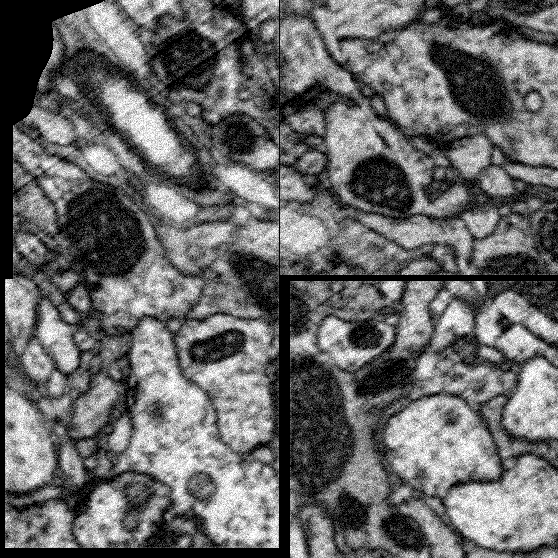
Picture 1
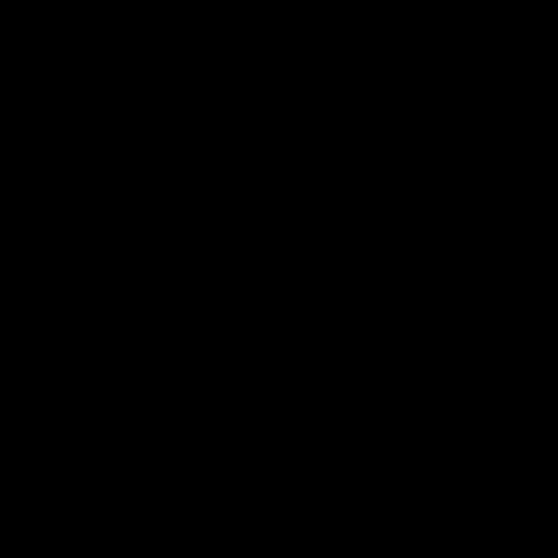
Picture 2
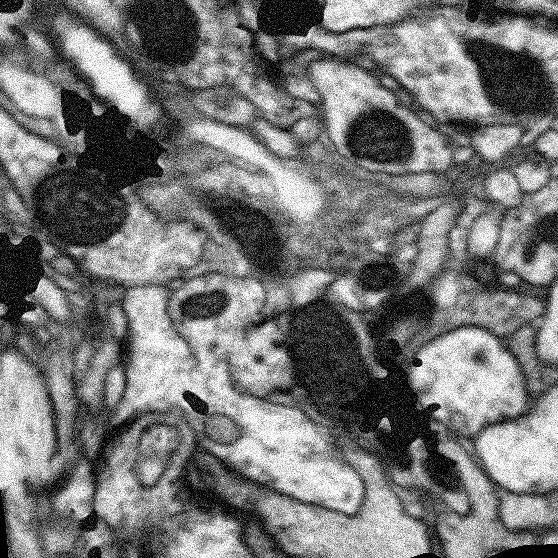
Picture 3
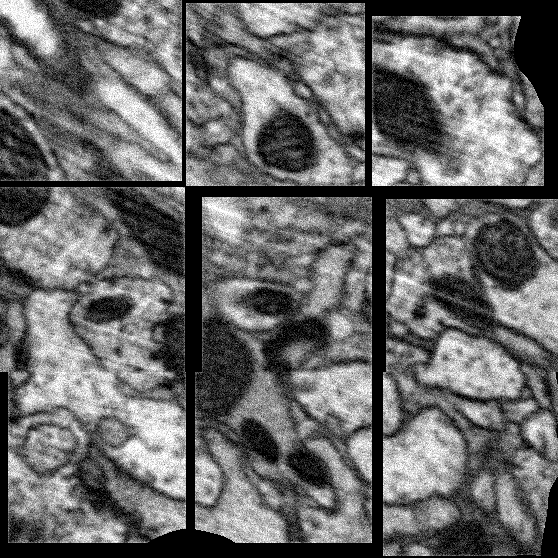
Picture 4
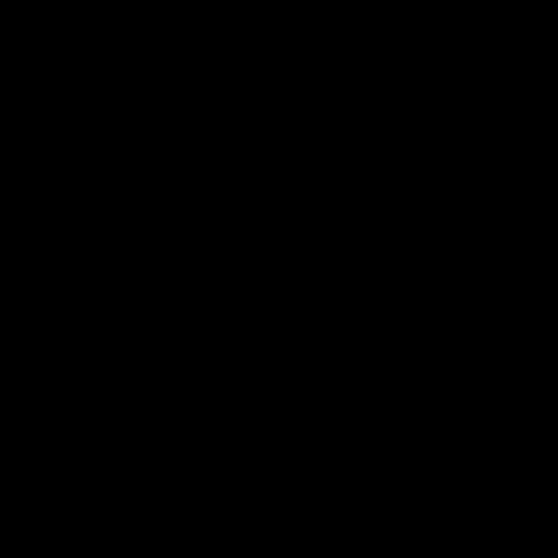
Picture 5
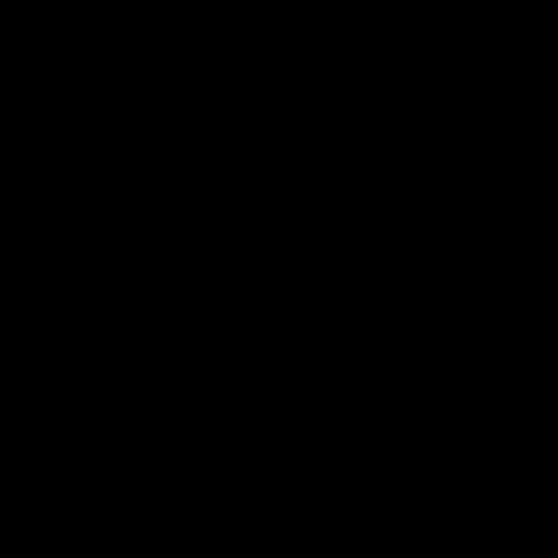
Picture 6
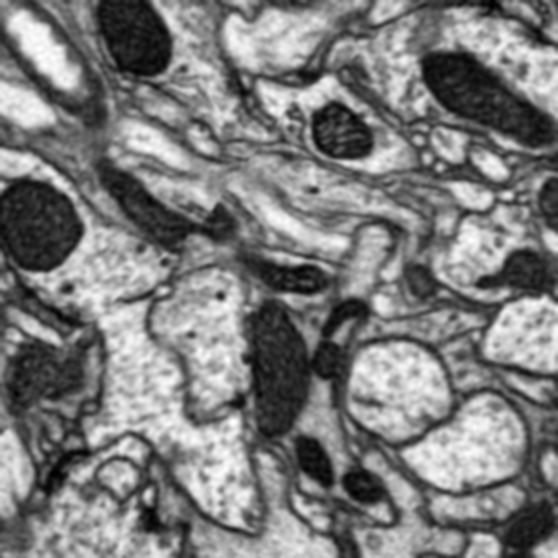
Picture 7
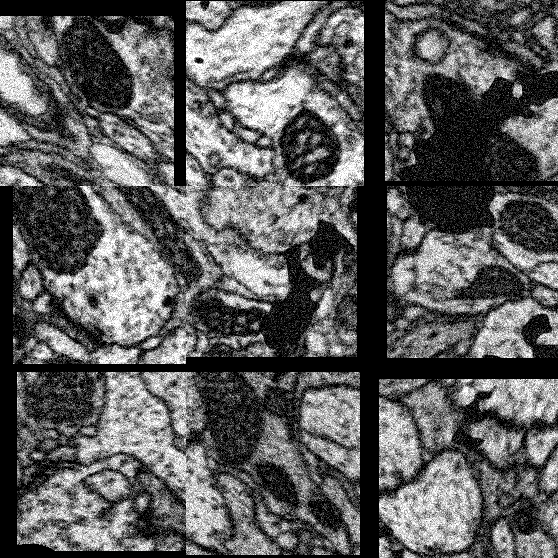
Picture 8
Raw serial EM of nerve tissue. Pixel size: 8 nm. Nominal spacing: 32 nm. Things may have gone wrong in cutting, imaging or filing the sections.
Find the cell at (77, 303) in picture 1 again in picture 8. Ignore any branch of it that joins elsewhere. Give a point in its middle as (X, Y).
(30, 285)

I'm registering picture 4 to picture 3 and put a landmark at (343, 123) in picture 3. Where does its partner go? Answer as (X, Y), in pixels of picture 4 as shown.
(258, 128)

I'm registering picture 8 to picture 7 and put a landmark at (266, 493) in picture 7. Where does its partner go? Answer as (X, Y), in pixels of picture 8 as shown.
(238, 515)

